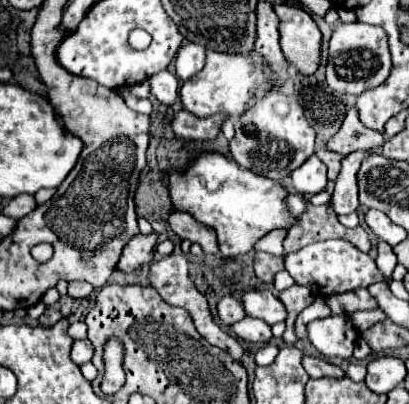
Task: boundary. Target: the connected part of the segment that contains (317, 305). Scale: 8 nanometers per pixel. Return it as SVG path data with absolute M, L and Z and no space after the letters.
M316 298L308 308L304 308L298 318L296 318L296 336L298 340L304 340L306 338L306 326L308 322L316 320L316 318L326 318L330 316L330 308L328 304L322 300L322 298Z

